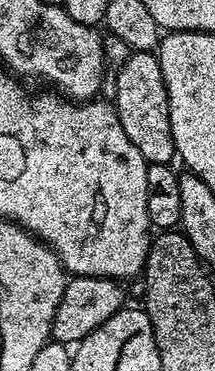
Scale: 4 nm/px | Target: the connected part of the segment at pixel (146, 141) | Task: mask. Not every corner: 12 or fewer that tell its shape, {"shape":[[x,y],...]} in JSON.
{"shape":[[161,63],[114,72],[115,114],[148,165],[176,160]]}

